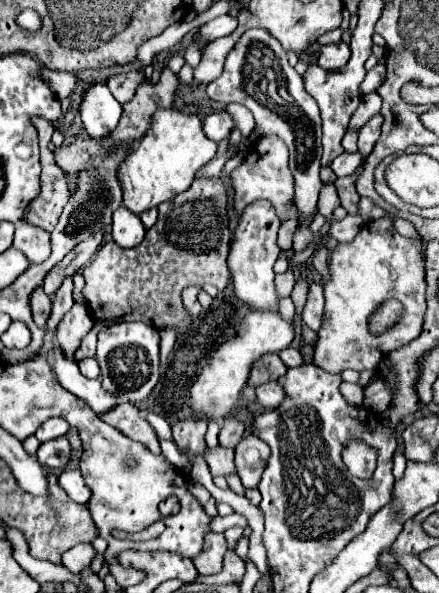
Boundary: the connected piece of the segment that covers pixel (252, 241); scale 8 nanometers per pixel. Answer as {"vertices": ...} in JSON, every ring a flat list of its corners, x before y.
{"vertices":[[267,200,253,202,247,206,247,210,241,214,241,220,235,228,235,240,231,244,231,252,227,258,233,286,235,286,235,296,255,308,255,310,277,310,279,296,275,292,275,282,269,282,275,278,273,264,279,258,279,246,277,246,277,230,279,230,279,218,273,210,273,206]]}

